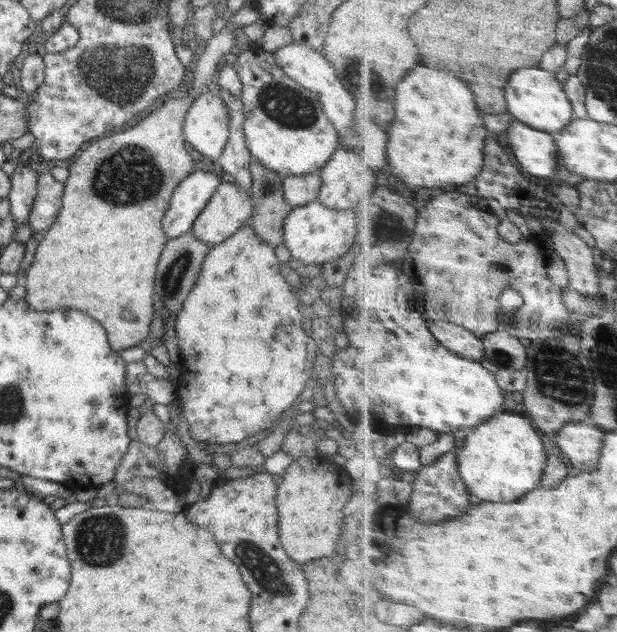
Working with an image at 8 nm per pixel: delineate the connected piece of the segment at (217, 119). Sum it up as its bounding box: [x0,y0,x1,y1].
[182,87,229,160]

